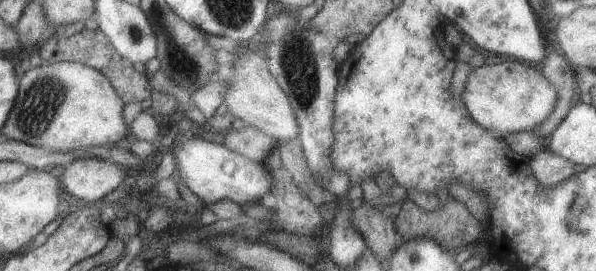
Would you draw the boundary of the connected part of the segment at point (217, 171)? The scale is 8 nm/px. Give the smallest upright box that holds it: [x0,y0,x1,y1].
[173,137,274,207]

